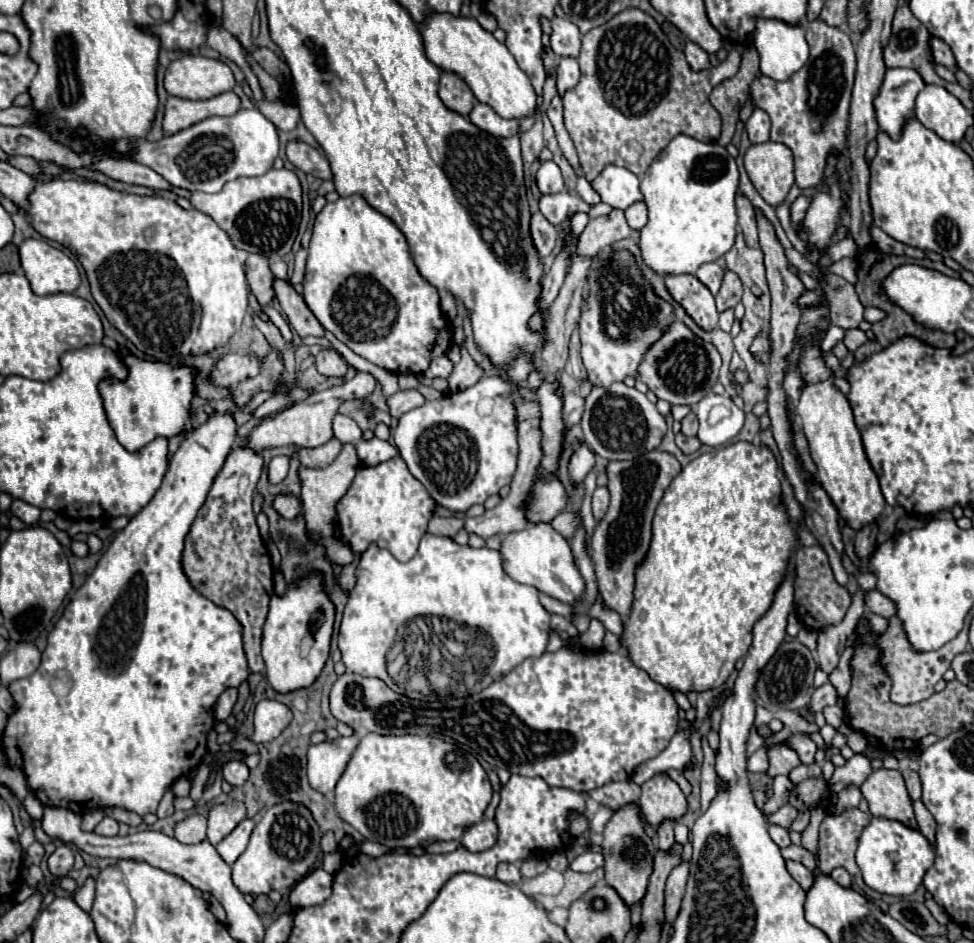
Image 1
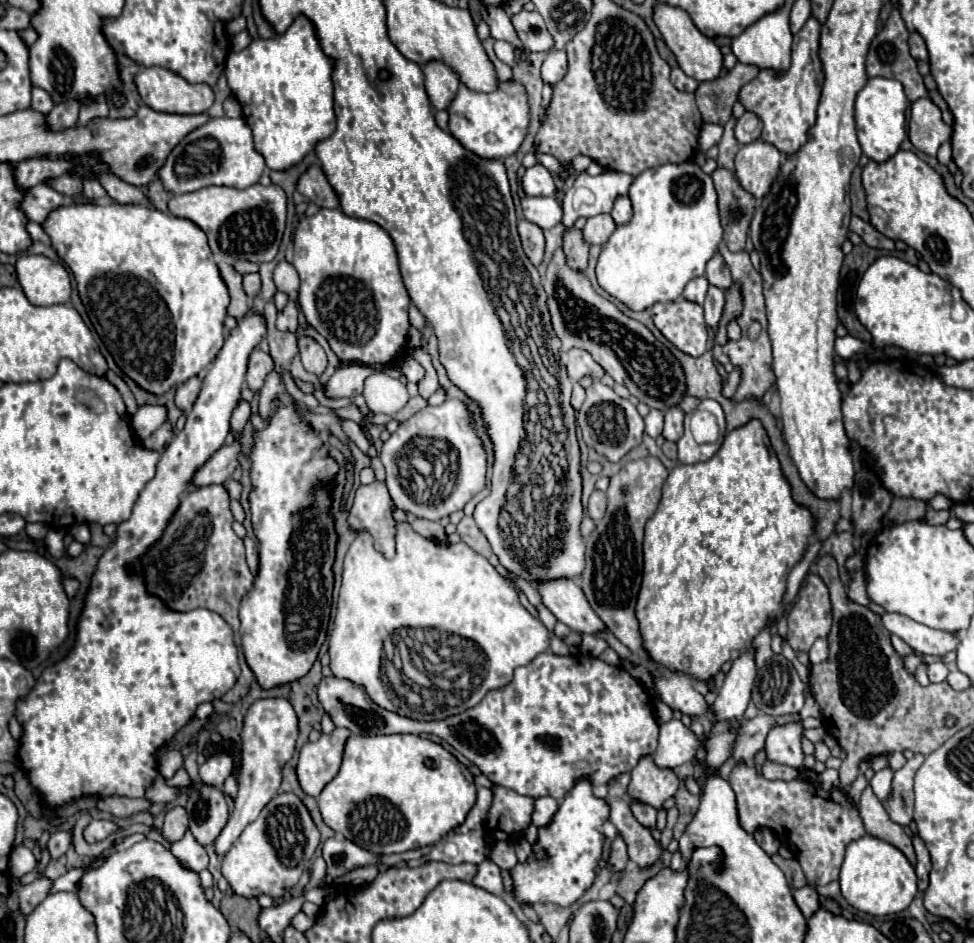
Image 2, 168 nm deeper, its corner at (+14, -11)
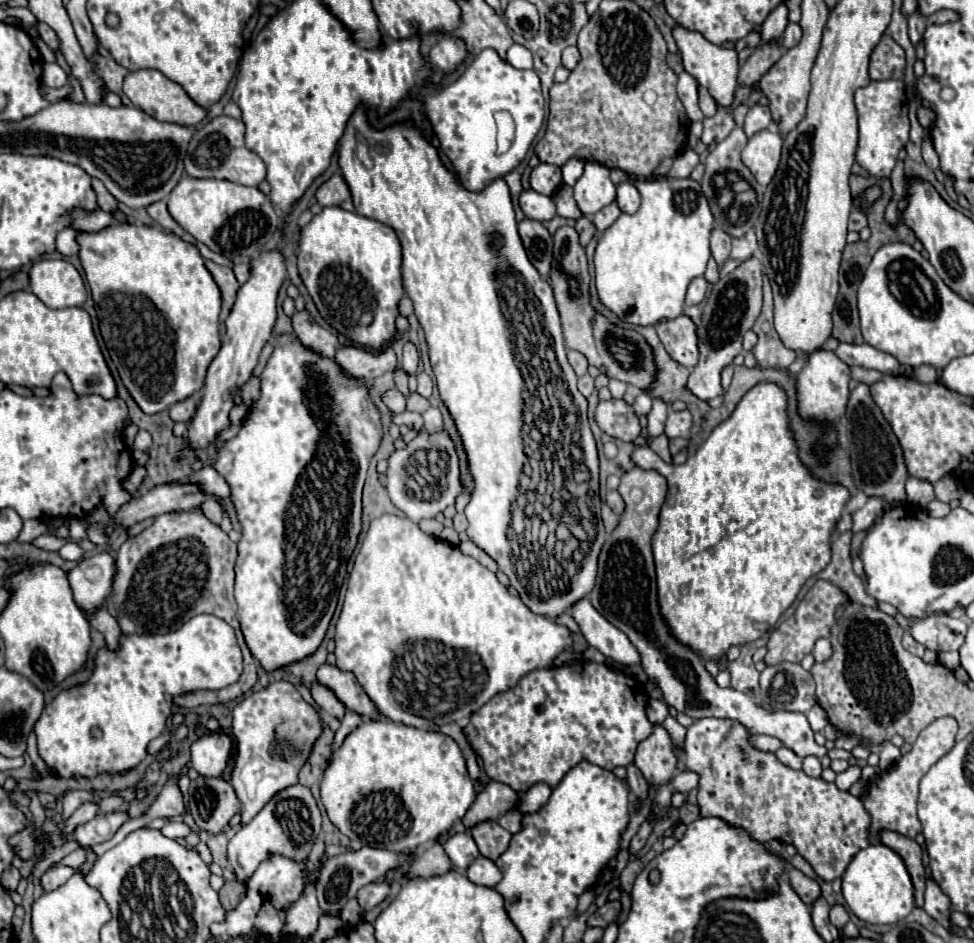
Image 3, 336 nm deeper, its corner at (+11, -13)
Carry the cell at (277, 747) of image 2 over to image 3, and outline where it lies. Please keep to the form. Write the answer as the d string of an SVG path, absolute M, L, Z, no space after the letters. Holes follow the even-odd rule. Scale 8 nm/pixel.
M285 680L245 696L233 708L233 736L237 758L231 784L243 804L241 824L247 824L279 790L297 784L297 774L307 762L315 740L323 732L323 712L303 700L299 690Z

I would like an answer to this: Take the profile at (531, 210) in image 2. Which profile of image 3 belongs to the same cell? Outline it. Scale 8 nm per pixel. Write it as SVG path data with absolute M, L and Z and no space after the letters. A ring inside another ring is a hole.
M523 190L521 198L519 198L519 206L523 210L523 214L531 220L551 220L555 216L555 204L549 196L543 196L535 190Z

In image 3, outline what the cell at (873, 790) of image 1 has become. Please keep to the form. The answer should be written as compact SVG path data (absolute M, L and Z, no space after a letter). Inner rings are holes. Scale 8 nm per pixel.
M883 832L881 842L885 846L889 846L891 850L895 850L903 858L903 862L911 874L913 886L915 886L915 904L921 908L923 906L923 892L925 892L925 868L921 862L921 846L915 840L905 838L901 834L895 834L895 832Z

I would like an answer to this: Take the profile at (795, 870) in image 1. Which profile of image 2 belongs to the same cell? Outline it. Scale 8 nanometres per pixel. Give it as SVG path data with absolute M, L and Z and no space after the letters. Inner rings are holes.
M808 886L794 888L794 890L792 890L792 896L794 896L798 908L804 912L806 918L808 918L812 912L816 912L816 908L820 908L820 900L818 900L816 890L812 890L812 888L808 888Z

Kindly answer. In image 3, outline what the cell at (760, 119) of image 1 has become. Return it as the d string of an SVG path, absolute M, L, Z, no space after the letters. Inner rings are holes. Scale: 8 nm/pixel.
M755 104L755 106L749 108L747 118L745 118L745 134L747 134L747 136L753 136L755 132L769 128L771 124L773 124L773 118L771 118L769 106Z

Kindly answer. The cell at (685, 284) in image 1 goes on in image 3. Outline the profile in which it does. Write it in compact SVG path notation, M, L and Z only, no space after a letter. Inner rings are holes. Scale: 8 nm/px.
M679 316L671 322L659 322L659 326L655 326L667 354L687 366L693 368L697 358L699 358L699 350L697 350L697 334L695 334L695 324L687 318L687 316Z

